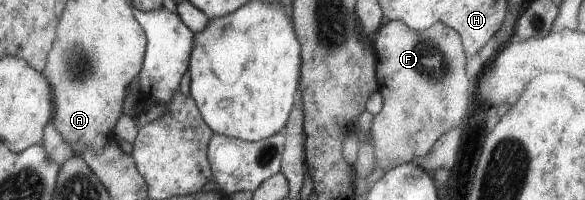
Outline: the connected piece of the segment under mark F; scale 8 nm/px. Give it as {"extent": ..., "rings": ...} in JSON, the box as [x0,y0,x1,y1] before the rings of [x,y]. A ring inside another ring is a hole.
{"extent":[369,21,469,170],"rings":[[[400,21],[387,22],[374,35],[374,53],[377,54],[378,92],[383,96],[383,109],[373,116],[369,135],[373,138],[374,168],[389,170],[429,154],[447,130],[463,124],[463,118],[469,112],[469,78],[465,72],[463,40],[443,22],[437,22],[423,31],[413,30]]]}

